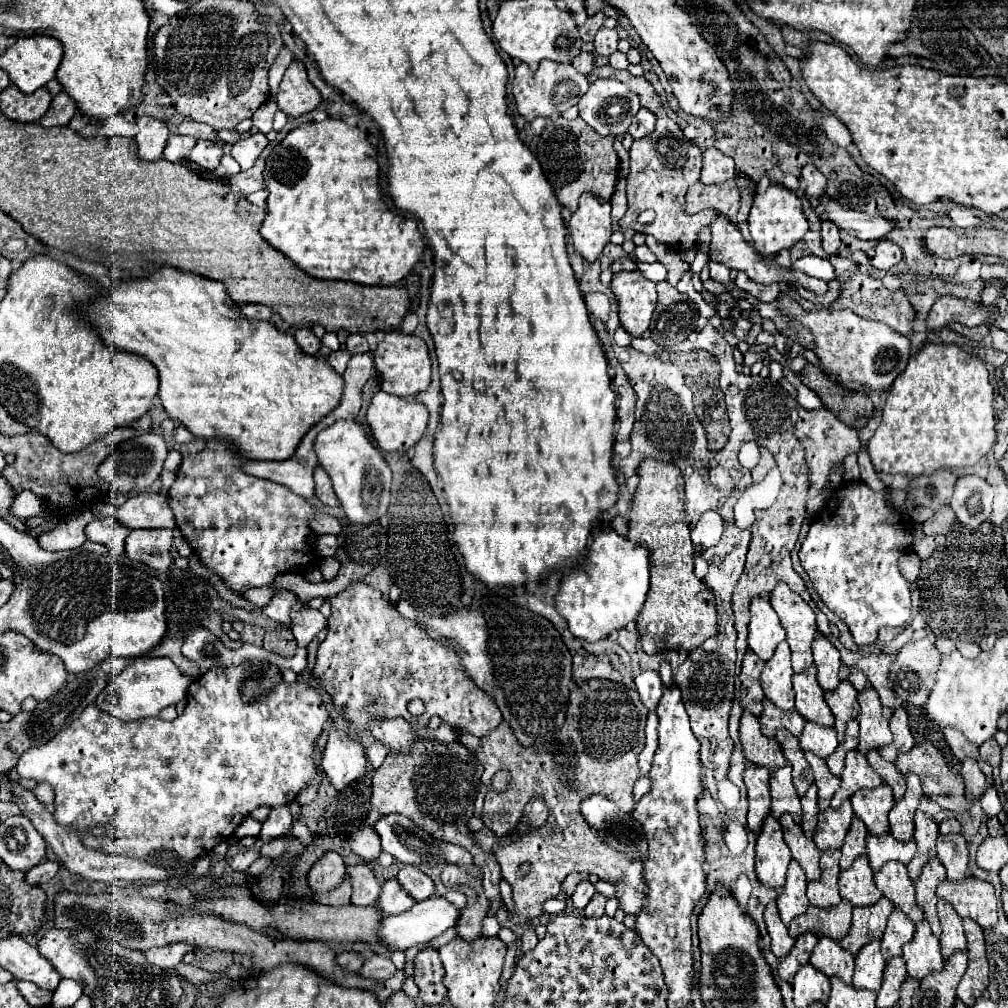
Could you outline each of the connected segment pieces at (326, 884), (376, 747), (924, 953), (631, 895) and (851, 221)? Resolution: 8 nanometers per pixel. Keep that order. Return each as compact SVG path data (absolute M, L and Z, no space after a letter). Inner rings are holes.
M329 851L321 861L315 863L313 869L309 871L309 877L307 877L309 887L317 895L335 889L343 879L345 879L343 859L339 853L333 853L333 851Z
M373 741L373 745L365 749L367 761L371 763L373 769L377 769L377 767L383 763L383 759L387 757L387 753L389 753L389 751L385 751L385 747L381 747L381 743L377 743L377 741Z
M927 921L917 925L913 941L903 947L903 959L907 963L909 977L919 979L919 981L927 973L943 969L945 961L939 953L939 939L931 933Z
M593 679L571 689L567 719L555 751L535 753L521 747L505 721L481 739L481 747L475 753L485 769L481 781L485 785L491 785L491 777L499 769L507 769L511 773L507 791L499 793L489 787L481 811L483 823L495 835L505 837L519 823L525 803L529 803L531 799L543 799L549 807L549 819L543 827L531 829L531 833L523 835L519 841L505 843L495 849L503 879L513 887L513 923L527 923L535 917L541 917L541 905L547 899L559 895L563 879L573 871L595 873L601 879L615 883L617 899L621 901L625 913L637 915L645 907L647 887L643 877L643 863L625 859L625 855L621 855L615 847L601 843L593 827L583 823L579 813L581 799L587 799L587 795L591 793L609 795L609 799L613 799L613 803L617 803L621 811L635 809L633 785L641 777L639 753L645 745L645 717L647 709L643 707L635 689L613 681ZM525 861L531 865L531 873L519 877L517 869Z
M817 199L813 205L819 207L823 221L833 221L839 229L847 231L857 239L881 239L893 229L893 223L889 223L887 219L881 219L879 215L843 209L835 199L827 199L825 203L823 199Z

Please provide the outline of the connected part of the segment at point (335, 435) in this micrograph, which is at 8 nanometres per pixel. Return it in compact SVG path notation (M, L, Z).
M337 421L319 433L315 441L319 465L329 473L335 495L347 519L355 525L373 525L383 521L389 507L391 469L381 451L367 439L357 421Z

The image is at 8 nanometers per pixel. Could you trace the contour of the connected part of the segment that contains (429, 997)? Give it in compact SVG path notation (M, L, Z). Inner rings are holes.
M421 949L415 957L415 983L419 987L419 997L425 1005L443 1003L447 991L443 985L443 965L437 949Z

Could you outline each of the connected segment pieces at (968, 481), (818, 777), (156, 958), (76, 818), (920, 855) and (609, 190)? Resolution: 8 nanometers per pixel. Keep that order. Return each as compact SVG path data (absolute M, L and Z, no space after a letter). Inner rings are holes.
M965 475L955 485L955 495L951 507L955 517L965 527L979 527L989 521L993 513L995 489L981 477Z
M805 753L813 773L815 773L815 785L819 789L819 809L825 811L831 803L831 797L835 795L835 791L839 789L839 779L835 775L831 775L831 771L827 769L827 763L825 759L813 755L813 753Z
M171 943L165 947L153 947L149 951L145 951L145 957L149 959L149 963L155 963L163 969L173 969L183 961L183 955L189 951L197 951L199 947L191 947L189 943Z
M243 663L241 667L229 667L229 673L227 671L207 671L205 675L197 677L189 687L187 709L175 721L163 721L159 717L147 717L147 719L139 719L139 721L121 721L121 719L101 711L99 707L89 705L81 713L81 717L71 723L71 727L63 729L57 737L53 737L45 745L25 751L19 757L17 773L23 779L35 779L37 783L45 781L45 783L55 787L55 813L53 815L55 815L57 823L69 823L69 825L77 827L81 831L81 841L85 843L85 847L93 847L97 851L107 851L107 853L115 853L115 855L129 855L129 857L137 857L137 859L143 859L143 857L147 857L153 851L163 849L163 847L177 851L177 855L181 859L203 857L223 839L225 841L231 839L231 835L235 833L239 823L249 815L249 811L253 811L255 807L261 807L261 805L277 807L277 805L287 805L287 803L295 801L299 791L303 787L307 787L313 781L313 777L319 773L319 765L313 759L313 747L315 747L315 741L321 735L323 725L327 721L327 709L321 705L321 695L311 687L305 687L299 683L287 685L285 681L281 681L281 685L275 687L271 691L271 695L267 695L263 701L243 703L239 691L241 691L241 685L245 681L245 675L249 675L249 663ZM99 823L111 823L115 827L115 837L97 839L97 837L87 833L89 827L99 825Z
M921 811L915 815L915 843L917 843L917 853L907 865L909 877L915 881L921 875L923 865L935 857L935 839L939 835L939 827L933 819L925 817Z
M559 117L557 121L547 123L537 143L537 159L549 185L555 191L555 197L571 213L577 209L577 199L585 191L591 191L605 201L611 199L619 177L619 155L613 149L613 143L615 135L609 137L597 135L591 127L583 123L581 117L573 121Z

